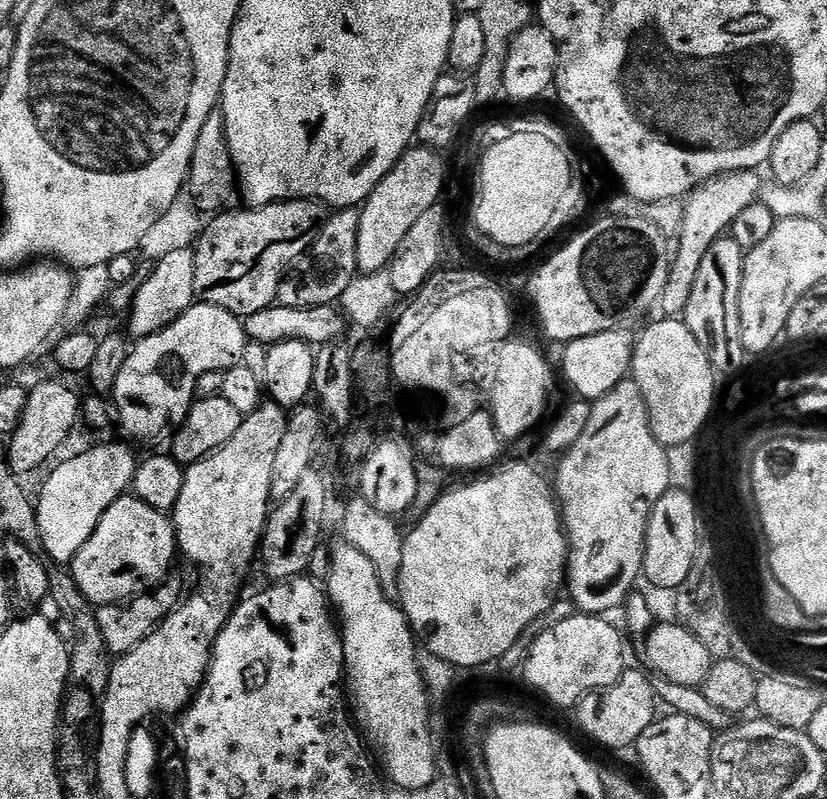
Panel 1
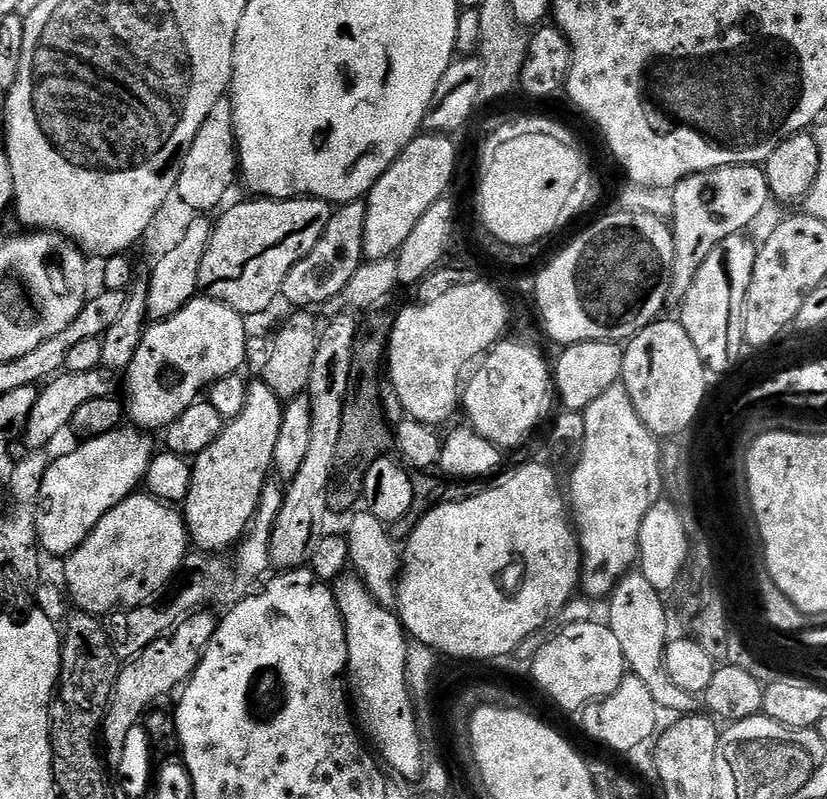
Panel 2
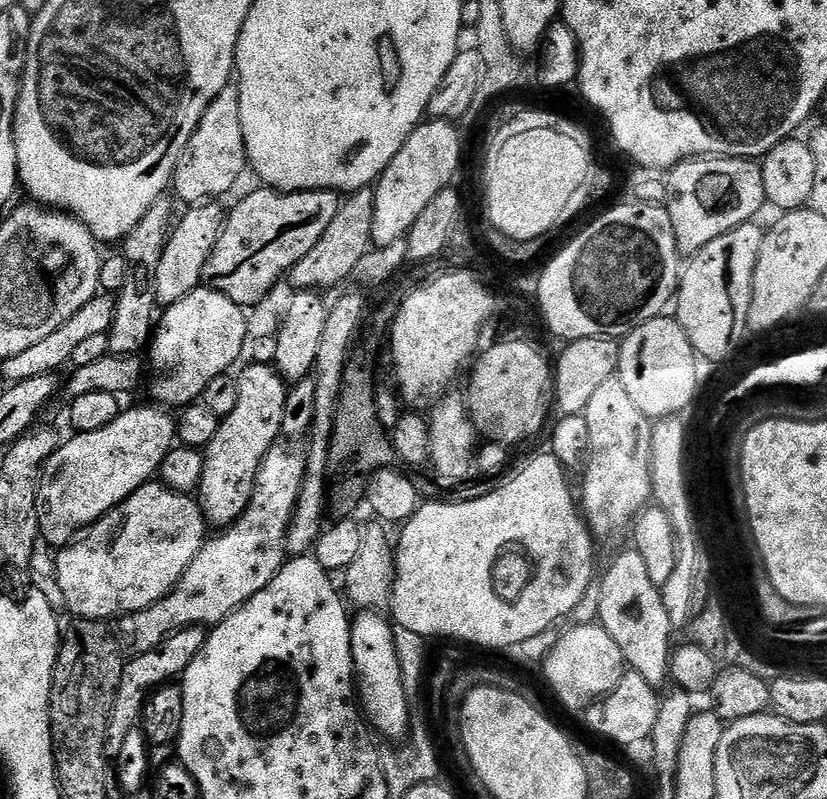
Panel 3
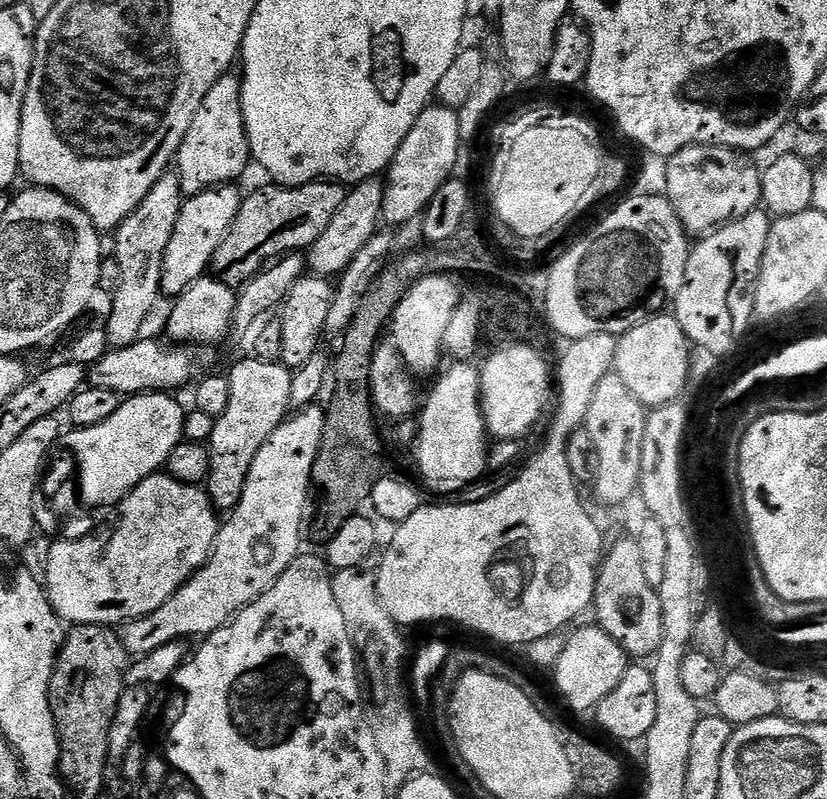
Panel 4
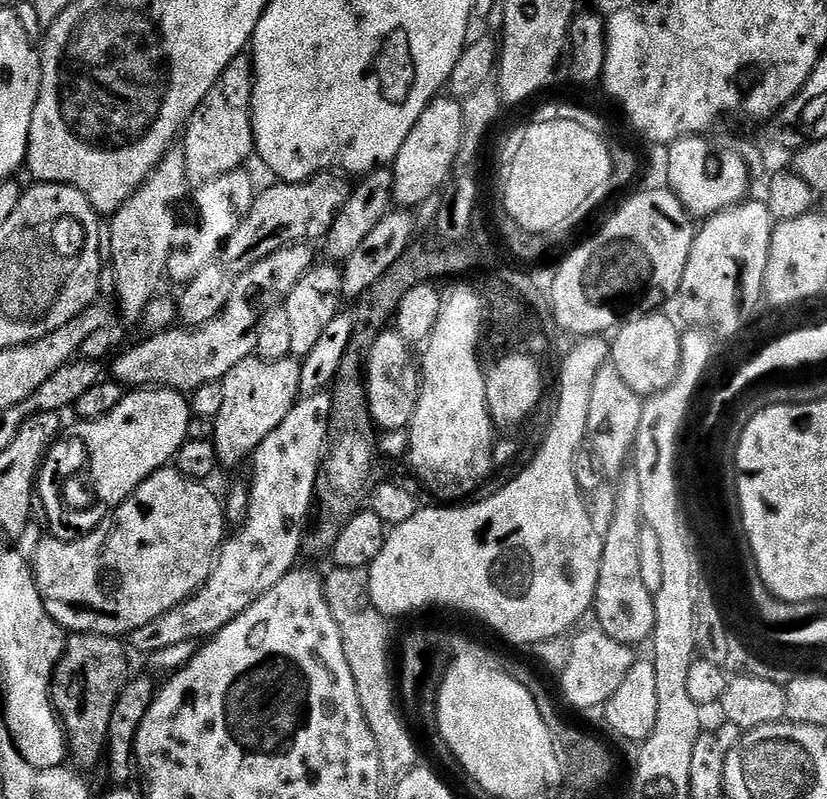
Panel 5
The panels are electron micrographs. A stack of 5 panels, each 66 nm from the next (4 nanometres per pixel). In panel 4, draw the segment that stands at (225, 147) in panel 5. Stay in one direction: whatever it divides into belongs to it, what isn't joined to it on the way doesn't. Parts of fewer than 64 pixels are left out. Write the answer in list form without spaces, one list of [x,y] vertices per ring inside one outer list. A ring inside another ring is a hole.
[[[230,70],[218,78],[210,94],[202,98],[202,106],[198,106],[198,114],[194,114],[194,122],[190,122],[190,130],[186,130],[186,138],[182,138],[182,146],[177,150],[174,161],[180,178],[180,191],[185,197],[231,185],[236,182],[232,180],[238,179],[250,165],[252,147],[242,114],[243,85],[243,79]]]

